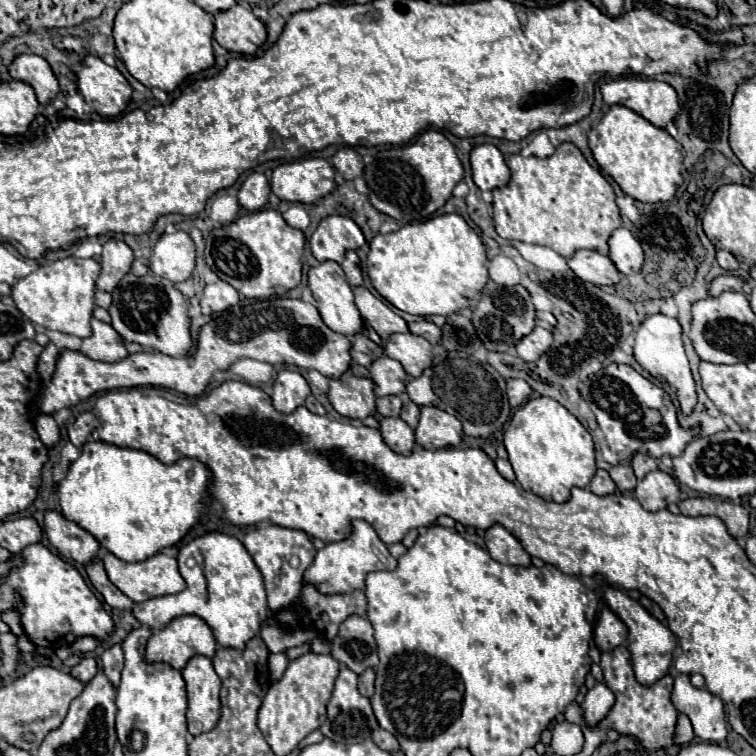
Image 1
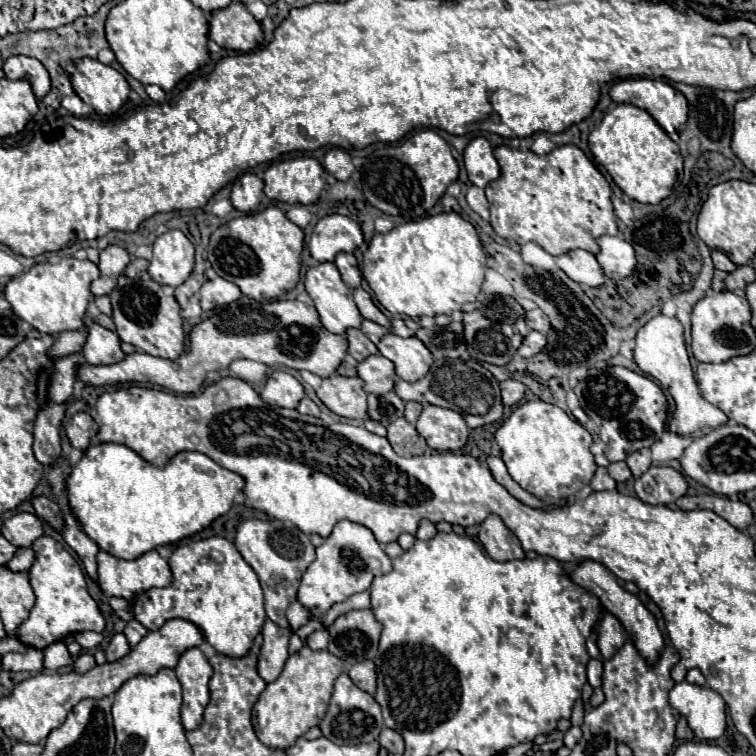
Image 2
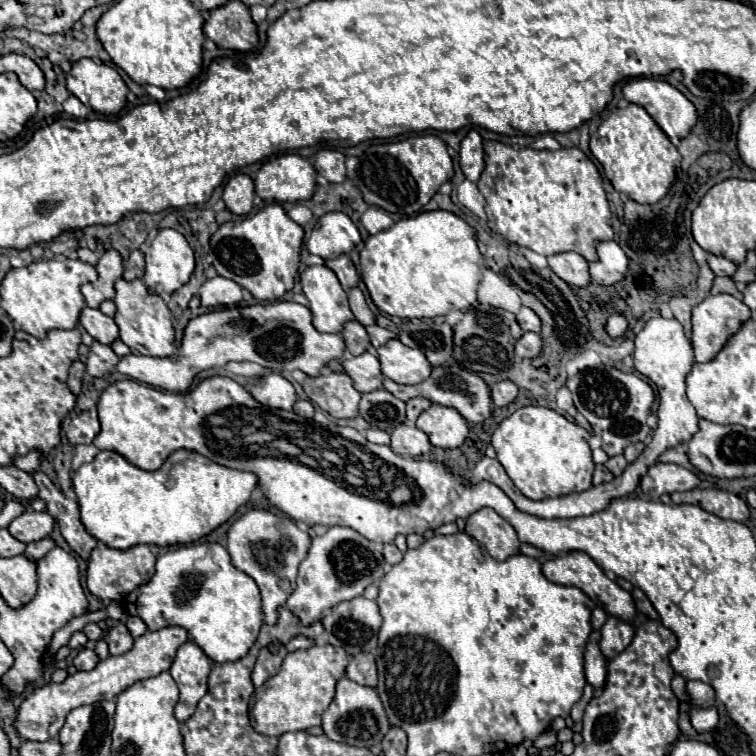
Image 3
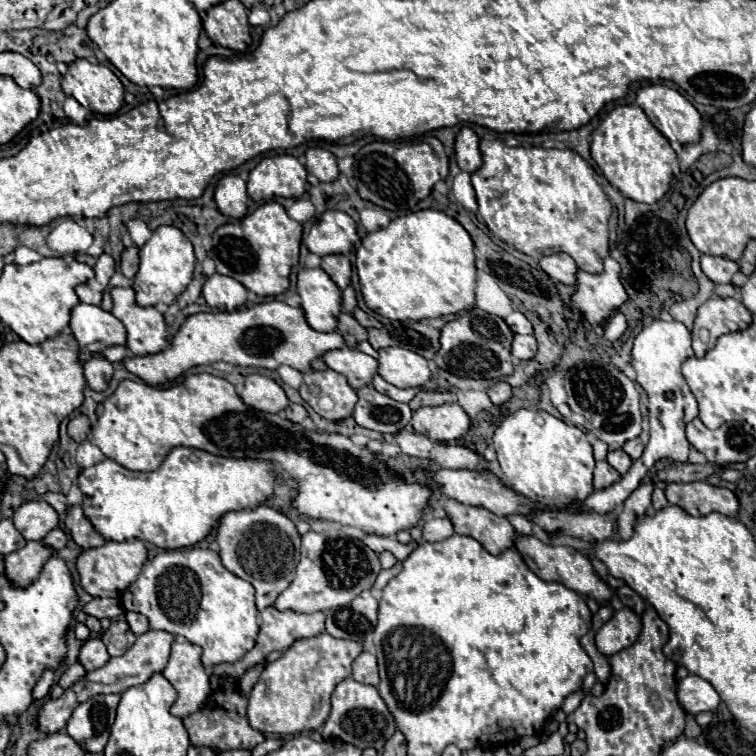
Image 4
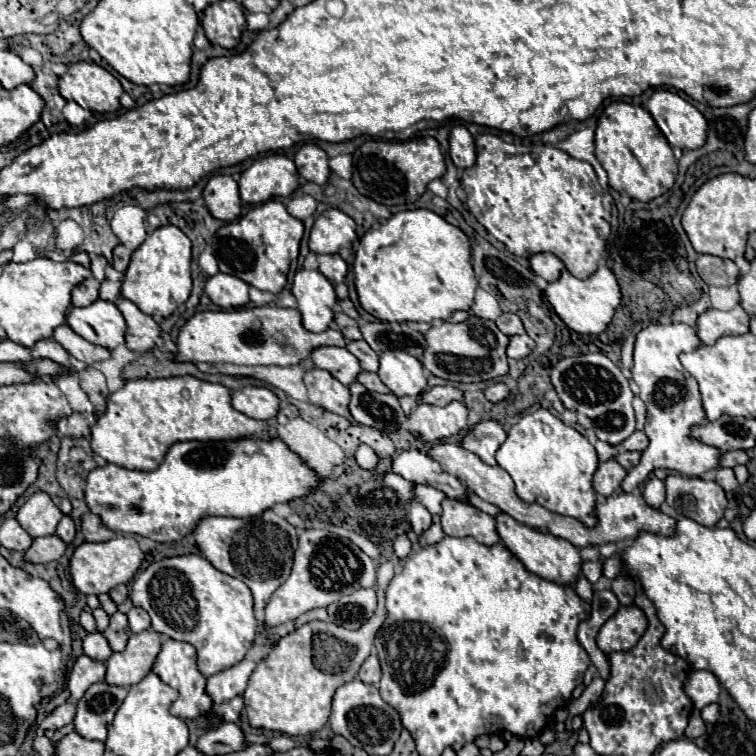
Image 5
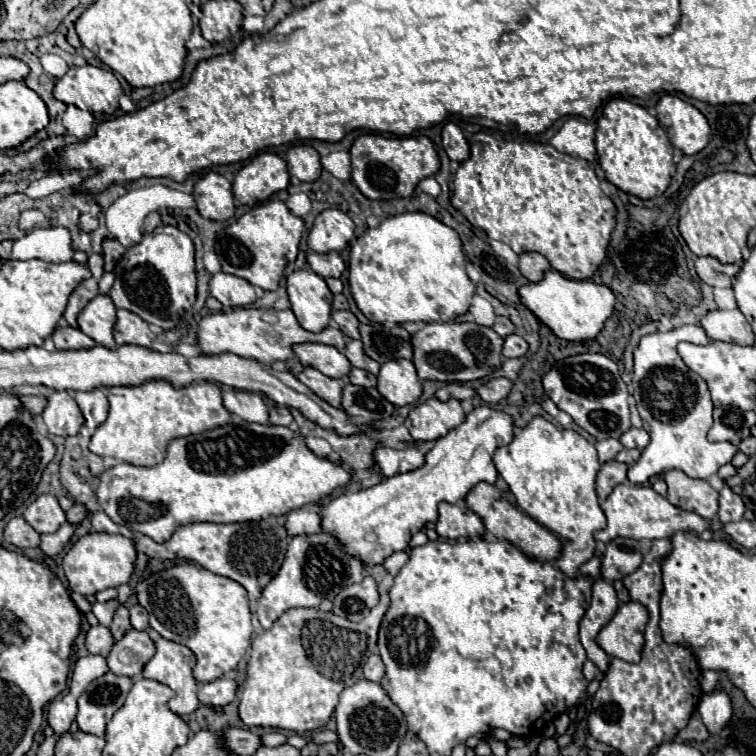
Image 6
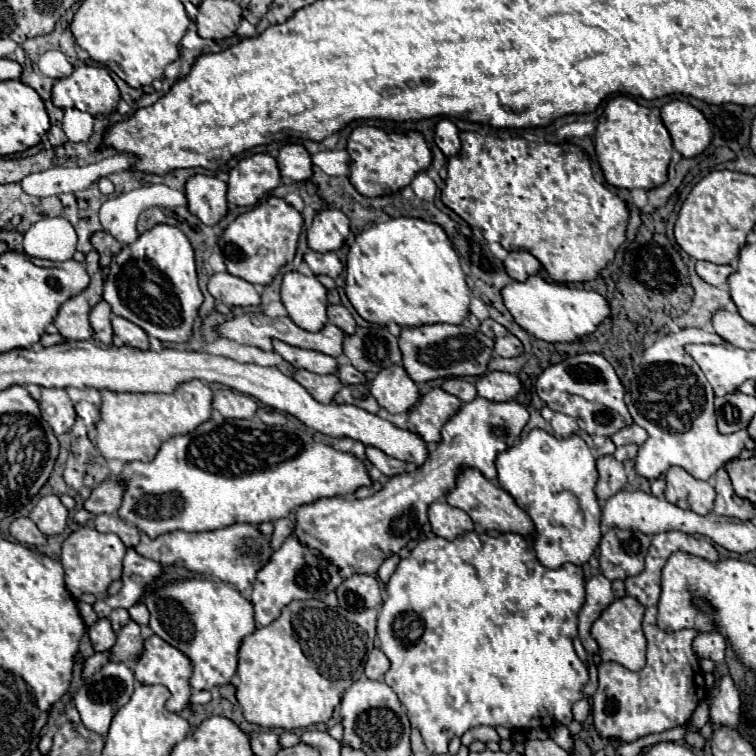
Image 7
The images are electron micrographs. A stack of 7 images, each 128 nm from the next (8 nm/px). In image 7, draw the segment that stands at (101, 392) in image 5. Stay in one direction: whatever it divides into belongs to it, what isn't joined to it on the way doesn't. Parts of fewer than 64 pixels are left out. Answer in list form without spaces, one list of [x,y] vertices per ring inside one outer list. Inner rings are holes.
[[[84,400],[76,404],[76,414],[78,414],[86,424],[96,424],[96,422],[100,420],[98,408],[96,408],[94,404],[90,404],[90,402],[84,402]]]

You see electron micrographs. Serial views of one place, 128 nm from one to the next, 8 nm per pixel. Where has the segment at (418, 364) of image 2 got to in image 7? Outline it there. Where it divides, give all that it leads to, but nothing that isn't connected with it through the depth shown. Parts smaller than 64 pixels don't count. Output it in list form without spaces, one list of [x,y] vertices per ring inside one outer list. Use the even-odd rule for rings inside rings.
[[[400,364],[382,370],[370,382],[370,392],[380,408],[390,414],[406,414],[420,398],[416,384]]]

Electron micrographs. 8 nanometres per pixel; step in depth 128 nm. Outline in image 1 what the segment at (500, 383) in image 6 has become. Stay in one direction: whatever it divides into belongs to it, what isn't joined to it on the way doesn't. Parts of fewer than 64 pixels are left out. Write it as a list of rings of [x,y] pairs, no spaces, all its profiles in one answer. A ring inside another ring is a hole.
[[[508,380],[506,384],[508,384],[506,394],[508,394],[508,400],[510,400],[512,408],[522,406],[530,398],[530,394],[532,394],[532,388],[524,380]]]

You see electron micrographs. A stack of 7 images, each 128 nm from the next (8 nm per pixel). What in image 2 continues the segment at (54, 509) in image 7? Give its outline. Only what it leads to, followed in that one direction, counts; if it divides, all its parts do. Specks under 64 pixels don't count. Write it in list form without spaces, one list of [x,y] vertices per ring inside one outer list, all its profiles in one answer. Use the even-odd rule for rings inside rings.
[[[18,512],[2,524],[2,536],[18,548],[32,546],[44,534],[44,522],[36,514]]]

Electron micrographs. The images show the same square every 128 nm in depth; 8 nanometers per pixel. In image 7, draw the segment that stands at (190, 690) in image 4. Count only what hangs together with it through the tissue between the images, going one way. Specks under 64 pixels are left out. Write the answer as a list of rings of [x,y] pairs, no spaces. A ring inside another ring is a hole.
[[[150,636],[148,640],[144,640],[144,652],[140,652],[140,656],[134,660],[132,672],[142,684],[146,684],[146,686],[148,684],[162,684],[172,692],[172,698],[166,702],[166,708],[170,712],[180,712],[182,708],[188,706],[188,700],[190,700],[188,680],[190,680],[190,674],[192,674],[192,664],[180,650],[176,650],[174,646],[170,646],[162,638]]]

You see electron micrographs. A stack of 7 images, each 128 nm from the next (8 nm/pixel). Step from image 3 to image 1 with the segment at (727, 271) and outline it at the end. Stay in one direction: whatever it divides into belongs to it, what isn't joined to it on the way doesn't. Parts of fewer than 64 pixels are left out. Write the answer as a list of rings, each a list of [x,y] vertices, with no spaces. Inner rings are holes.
[[[718,250],[718,252],[716,252],[716,260],[718,260],[718,264],[720,264],[724,270],[736,270],[736,268],[738,268],[736,258],[734,258],[728,250]]]

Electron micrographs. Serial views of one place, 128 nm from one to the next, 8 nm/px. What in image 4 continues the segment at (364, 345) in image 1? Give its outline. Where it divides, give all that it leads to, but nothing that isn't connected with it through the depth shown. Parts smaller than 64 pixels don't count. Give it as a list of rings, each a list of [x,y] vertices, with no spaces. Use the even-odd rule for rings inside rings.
[[[344,312],[338,316],[338,332],[344,336],[346,344],[352,346],[352,348],[354,348],[358,342],[362,342],[362,340],[368,338],[366,328],[362,328],[350,314],[344,314]]]

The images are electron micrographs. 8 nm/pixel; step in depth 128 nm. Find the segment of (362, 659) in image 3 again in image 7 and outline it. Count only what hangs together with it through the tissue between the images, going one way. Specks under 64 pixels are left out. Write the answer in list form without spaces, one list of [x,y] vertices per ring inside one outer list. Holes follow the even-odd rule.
[[[376,646],[370,656],[368,656],[368,662],[366,662],[366,676],[370,680],[382,680],[382,676],[386,674],[386,670],[390,668],[390,660],[384,656],[384,652]]]

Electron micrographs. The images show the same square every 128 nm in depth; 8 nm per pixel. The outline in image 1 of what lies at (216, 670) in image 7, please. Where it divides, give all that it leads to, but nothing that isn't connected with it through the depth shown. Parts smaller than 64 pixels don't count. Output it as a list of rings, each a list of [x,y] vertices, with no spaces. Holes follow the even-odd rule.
[[[220,532],[200,536],[180,548],[178,568],[186,580],[186,588],[170,596],[158,596],[136,604],[132,614],[140,624],[160,630],[178,616],[194,614],[212,628],[216,642],[224,648],[244,648],[244,644],[260,632],[262,622],[270,616],[266,590],[260,570],[238,538]]]

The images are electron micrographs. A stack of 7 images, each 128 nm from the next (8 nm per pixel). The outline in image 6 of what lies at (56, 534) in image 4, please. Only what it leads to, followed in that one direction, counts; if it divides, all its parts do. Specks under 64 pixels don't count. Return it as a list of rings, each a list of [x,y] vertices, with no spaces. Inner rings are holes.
[[[74,504],[68,512],[66,512],[66,518],[68,518],[68,522],[72,522],[72,524],[78,524],[82,518],[86,518],[86,514],[90,514],[90,510],[84,506],[84,504]]]

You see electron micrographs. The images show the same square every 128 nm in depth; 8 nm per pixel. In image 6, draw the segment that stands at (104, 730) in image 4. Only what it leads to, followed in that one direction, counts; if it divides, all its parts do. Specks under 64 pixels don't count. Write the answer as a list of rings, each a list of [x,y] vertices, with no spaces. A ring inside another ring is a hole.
[[[106,672],[90,682],[84,694],[78,698],[76,722],[82,732],[104,736],[104,728],[112,714],[124,704],[132,688],[132,678]]]

